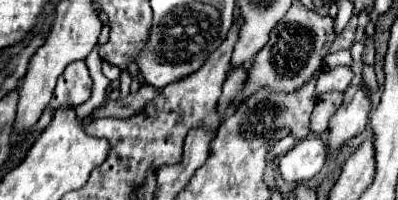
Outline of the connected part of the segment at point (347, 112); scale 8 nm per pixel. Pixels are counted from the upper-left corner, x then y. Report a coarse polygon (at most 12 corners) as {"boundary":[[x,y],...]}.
{"boundary":[[349,86],[329,122],[333,152],[365,130],[367,90]]}

